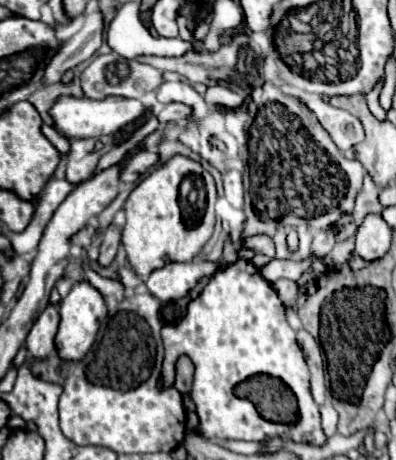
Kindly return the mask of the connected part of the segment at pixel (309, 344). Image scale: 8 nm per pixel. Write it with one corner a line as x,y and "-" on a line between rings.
298,330
298,344
304,352
306,364
310,368
310,390
316,400
316,404
324,404
326,398
326,386
324,386
324,360
318,344
306,330

